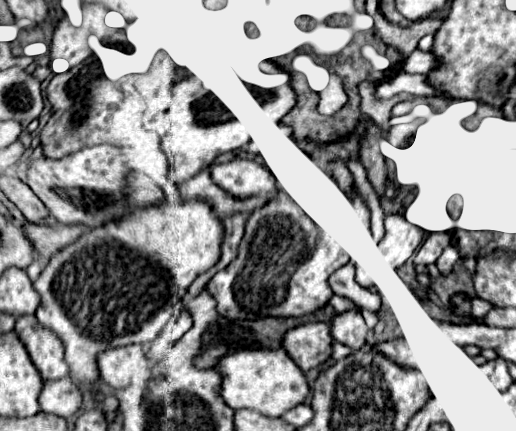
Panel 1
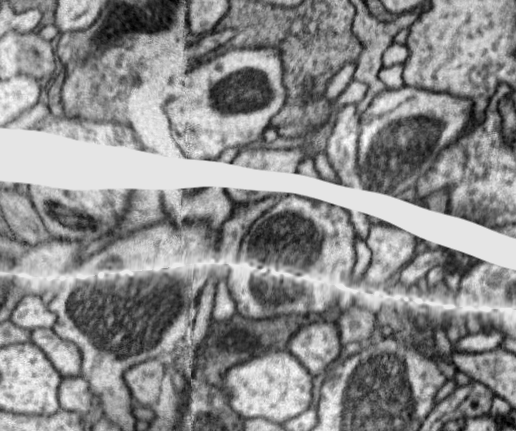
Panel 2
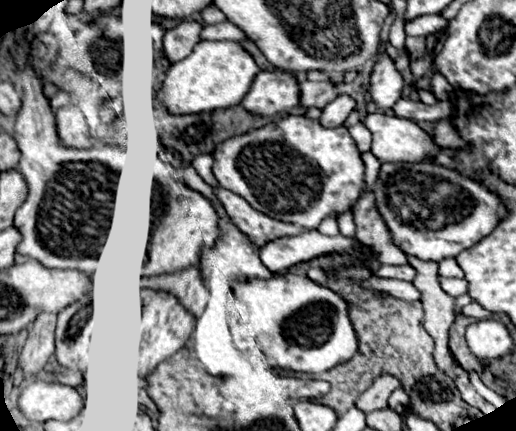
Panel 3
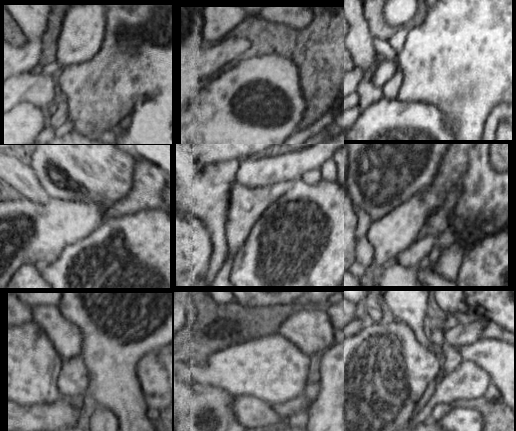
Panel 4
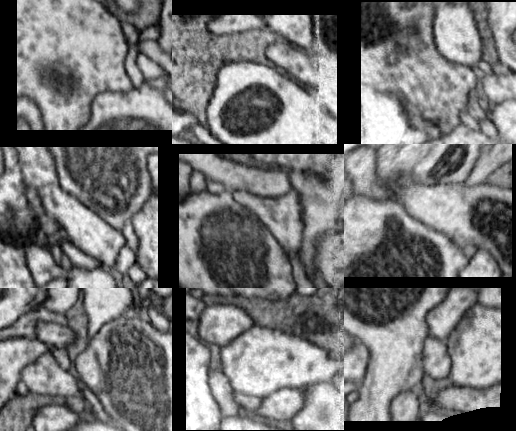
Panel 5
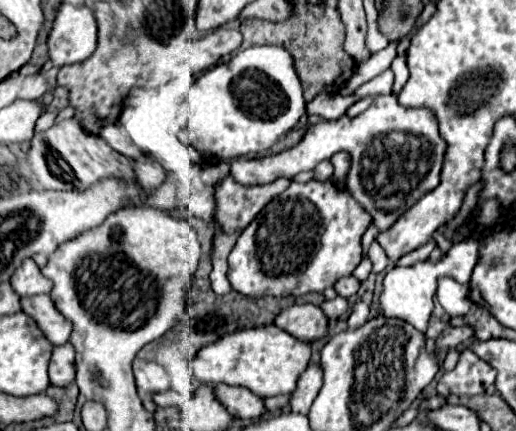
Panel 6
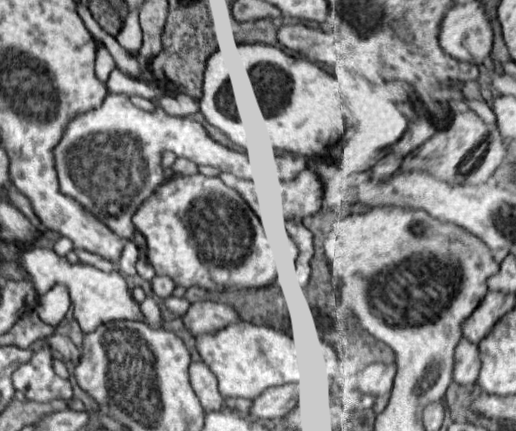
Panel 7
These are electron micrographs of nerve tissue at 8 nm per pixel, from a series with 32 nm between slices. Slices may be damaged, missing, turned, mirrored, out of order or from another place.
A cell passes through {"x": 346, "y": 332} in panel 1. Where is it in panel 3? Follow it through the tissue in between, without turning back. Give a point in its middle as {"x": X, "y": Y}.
{"x": 319, "y": 93}

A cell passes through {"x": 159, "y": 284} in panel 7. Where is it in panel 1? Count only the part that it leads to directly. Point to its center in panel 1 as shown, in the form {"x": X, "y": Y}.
{"x": 343, "y": 282}

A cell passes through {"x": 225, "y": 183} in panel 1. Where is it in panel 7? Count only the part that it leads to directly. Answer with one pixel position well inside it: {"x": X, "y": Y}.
{"x": 108, "y": 158}

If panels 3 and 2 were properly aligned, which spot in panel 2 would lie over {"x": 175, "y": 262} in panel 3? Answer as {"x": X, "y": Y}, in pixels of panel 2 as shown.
{"x": 142, "y": 237}

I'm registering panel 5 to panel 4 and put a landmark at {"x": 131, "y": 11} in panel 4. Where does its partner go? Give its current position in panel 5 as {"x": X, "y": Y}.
{"x": 404, "y": 9}

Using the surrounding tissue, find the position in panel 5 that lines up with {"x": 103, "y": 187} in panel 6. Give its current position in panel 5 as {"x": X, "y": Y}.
{"x": 408, "y": 176}

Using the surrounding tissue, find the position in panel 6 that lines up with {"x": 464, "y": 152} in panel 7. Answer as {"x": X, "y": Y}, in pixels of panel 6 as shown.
{"x": 66, "y": 155}

